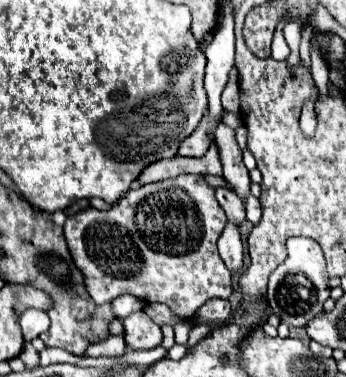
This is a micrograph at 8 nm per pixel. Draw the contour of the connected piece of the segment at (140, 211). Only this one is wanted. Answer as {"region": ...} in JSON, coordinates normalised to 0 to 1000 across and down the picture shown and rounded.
{"region":[[[526,462],[491,477],[382,499],[318,557],[249,552],[185,589],[185,631],[220,711],[243,727],[243,759],[277,806],[312,806],[353,780],[382,780],[416,801],[462,801],[497,817],[520,844],[555,844],[607,790],[659,790],[671,737],[624,668],[624,642],[653,599],[653,568],[636,552],[618,499],[584,467]]]}

